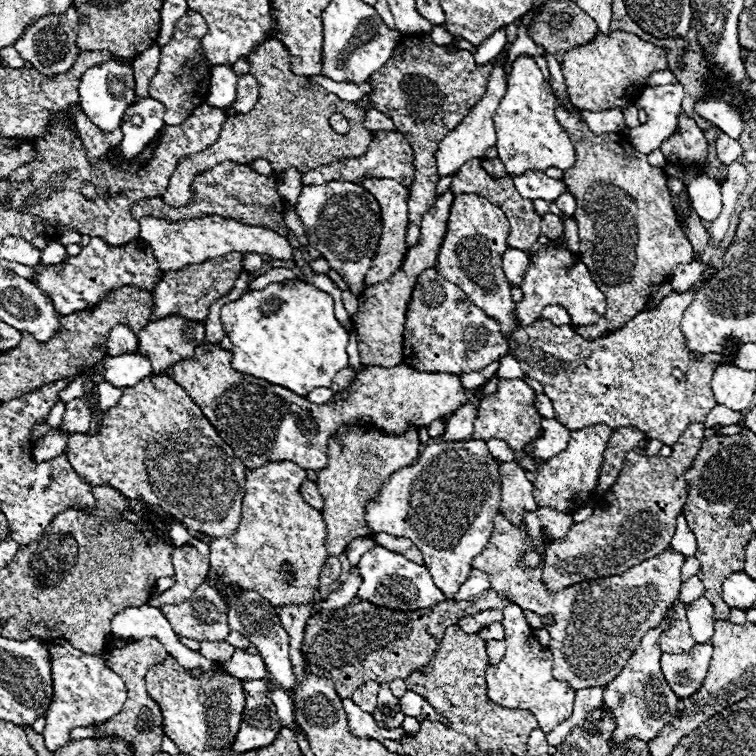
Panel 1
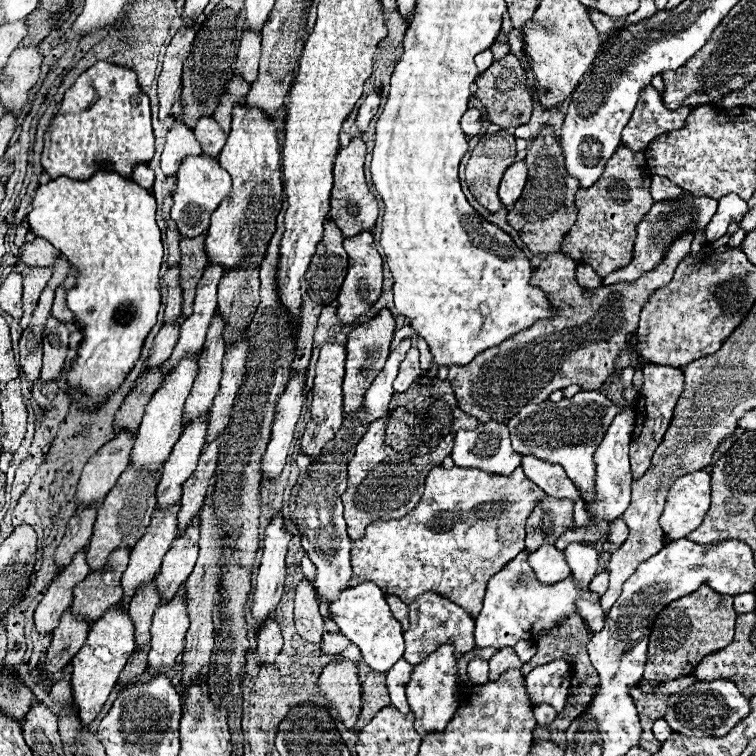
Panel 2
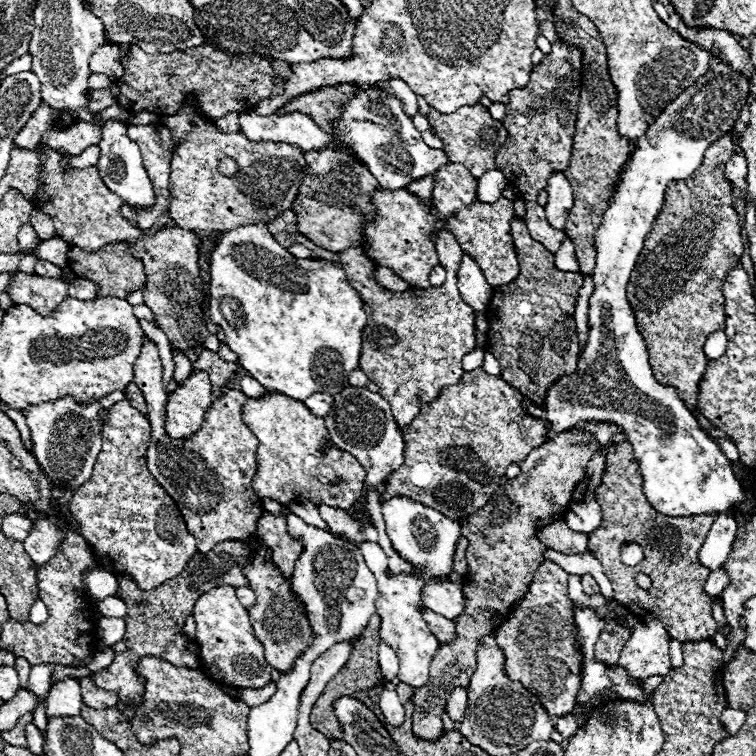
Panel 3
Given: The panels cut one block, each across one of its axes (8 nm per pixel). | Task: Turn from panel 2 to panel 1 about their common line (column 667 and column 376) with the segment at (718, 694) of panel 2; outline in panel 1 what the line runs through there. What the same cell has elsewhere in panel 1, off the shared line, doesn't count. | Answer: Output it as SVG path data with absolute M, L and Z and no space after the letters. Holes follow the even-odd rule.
M386 682L380 684L380 692L378 692L378 708L372 714L374 720L384 726L384 728L400 728L404 722L404 714L400 710L398 698L392 694L392 690L388 688Z

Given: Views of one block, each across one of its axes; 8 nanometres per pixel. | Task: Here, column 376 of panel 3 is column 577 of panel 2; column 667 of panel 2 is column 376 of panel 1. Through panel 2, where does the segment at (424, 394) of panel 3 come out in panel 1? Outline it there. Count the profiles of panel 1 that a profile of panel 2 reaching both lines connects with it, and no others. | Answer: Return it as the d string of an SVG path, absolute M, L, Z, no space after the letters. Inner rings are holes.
M364 178L360 184L362 184L362 188L366 188L378 200L380 210L382 210L382 236L380 236L380 242L378 242L378 250L376 250L372 268L368 270L368 274L364 278L366 286L374 286L374 284L380 284L380 282L388 280L390 276L394 276L394 272L398 272L398 268L402 266L404 256L408 252L408 246L406 246L406 224L408 224L406 198L408 198L408 188L398 184L396 180L390 180L390 178Z

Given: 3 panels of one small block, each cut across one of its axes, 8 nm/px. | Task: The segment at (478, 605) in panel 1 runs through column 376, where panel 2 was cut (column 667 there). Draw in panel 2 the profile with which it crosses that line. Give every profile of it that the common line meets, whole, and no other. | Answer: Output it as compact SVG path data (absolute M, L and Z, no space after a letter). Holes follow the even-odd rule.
M700 588L698 592L668 604L652 626L644 678L650 682L672 682L690 676L704 656L732 644L736 622L732 600L732 596L720 596L718 592L712 592L712 588Z

